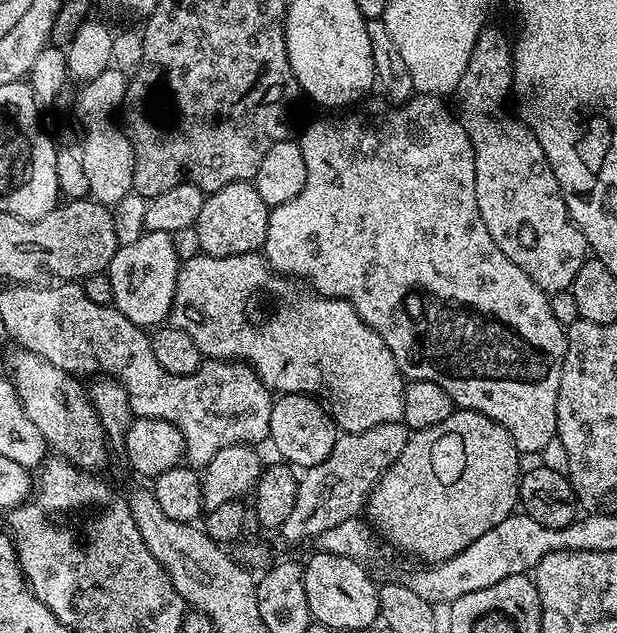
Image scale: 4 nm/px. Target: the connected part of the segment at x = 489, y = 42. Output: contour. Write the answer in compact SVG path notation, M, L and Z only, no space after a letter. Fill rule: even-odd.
M486 25L475 44L471 60L467 60L467 68L455 91L455 98L461 101L459 117L465 124L471 148L475 152L475 200L479 204L479 216L483 216L483 224L487 224L491 240L503 248L503 256L519 264L519 268L523 268L523 272L527 272L527 276L531 276L531 280L535 280L535 284L539 284L539 288L550 295L572 287L575 272L583 268L590 249L583 232L569 215L555 180L555 172L551 172L547 156L543 156L543 148L539 148L539 140L535 140L533 131L520 117L513 115L512 118L504 110L505 97L510 97L512 89L513 52L510 35L505 35L497 26Z

